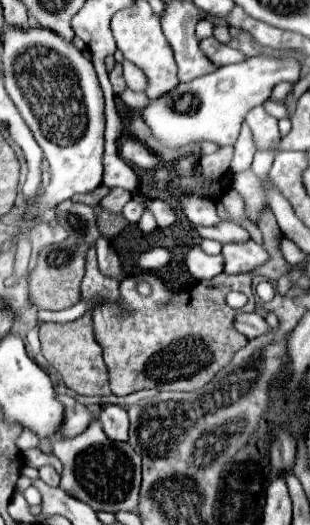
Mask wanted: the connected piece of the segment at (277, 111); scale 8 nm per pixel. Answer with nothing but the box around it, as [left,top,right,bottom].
[264,100,291,120]

